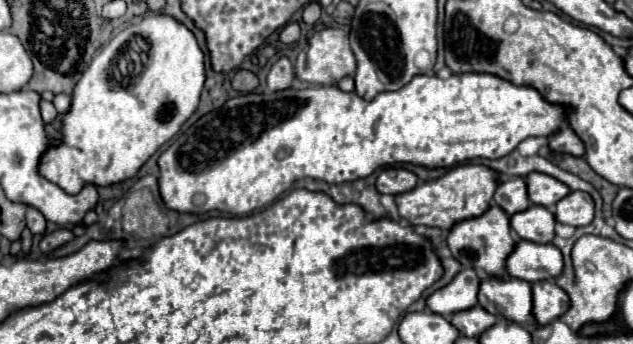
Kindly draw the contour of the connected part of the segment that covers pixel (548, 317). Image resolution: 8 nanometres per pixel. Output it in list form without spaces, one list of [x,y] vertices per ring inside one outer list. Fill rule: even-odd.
[[[548,280],[532,284],[532,298],[534,298],[534,318],[540,326],[552,324],[570,308],[568,294]]]

